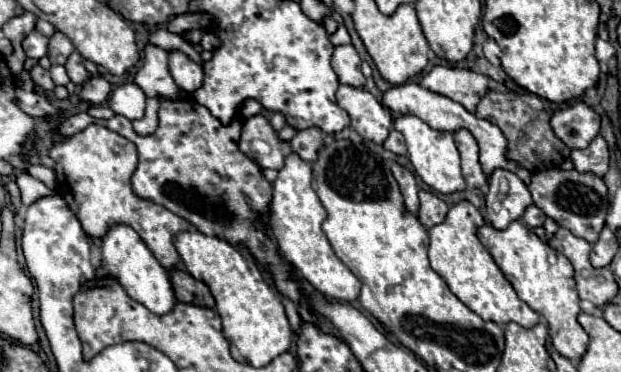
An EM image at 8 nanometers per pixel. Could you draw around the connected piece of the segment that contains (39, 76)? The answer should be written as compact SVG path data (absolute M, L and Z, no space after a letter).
M39 64L33 66L31 78L33 78L33 82L35 82L39 88L43 88L43 90L47 90L47 92L49 92L49 90L55 90L55 84L53 84L53 80L51 80L51 76L49 76L49 70L41 68Z

